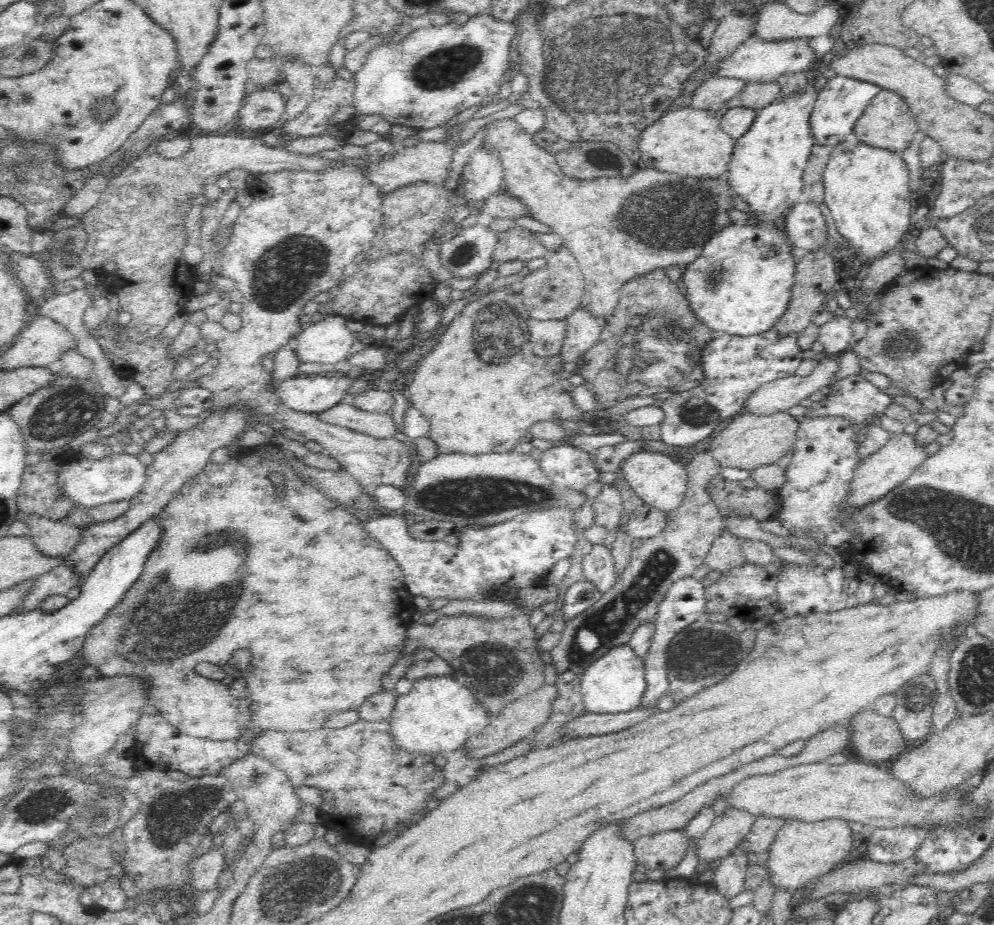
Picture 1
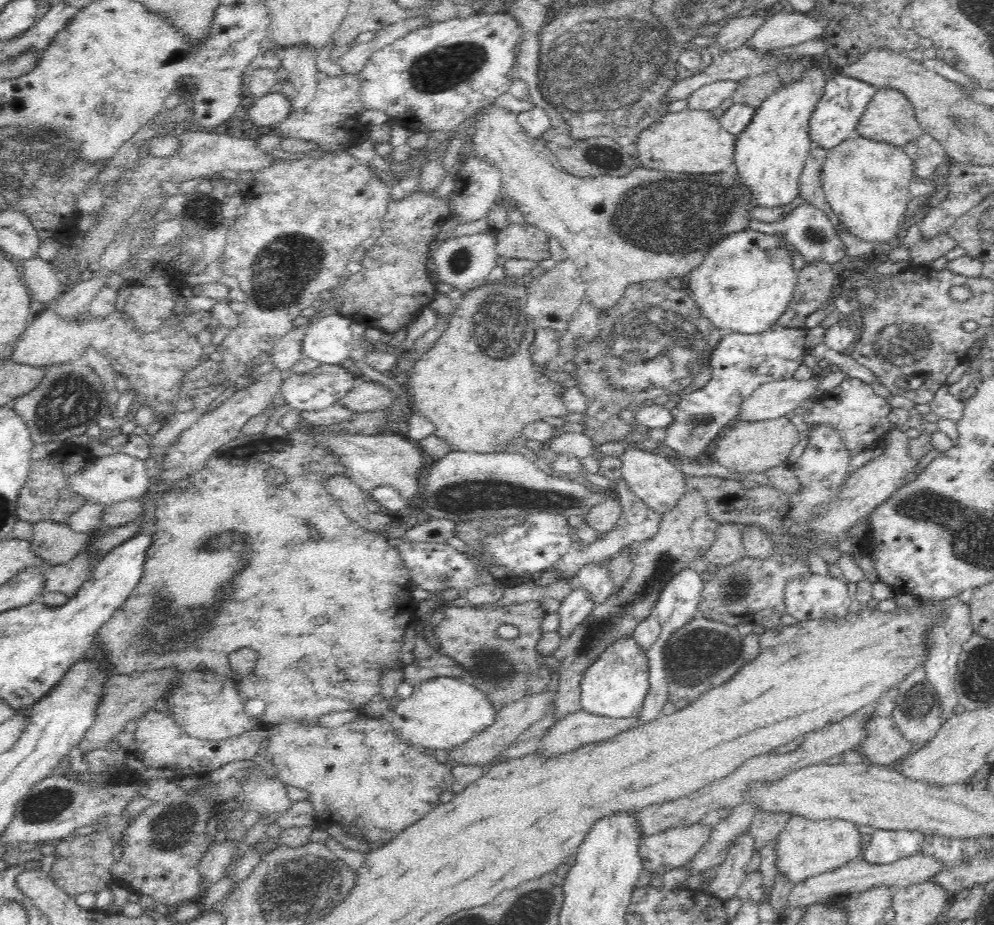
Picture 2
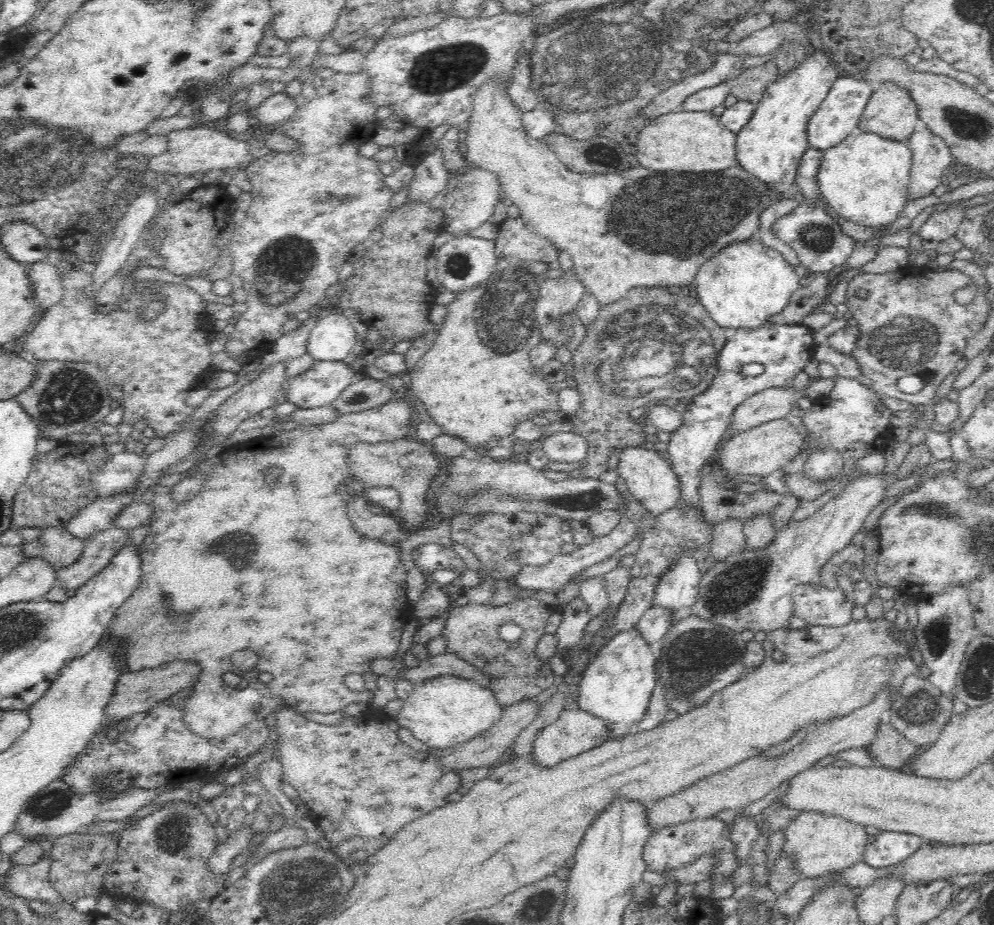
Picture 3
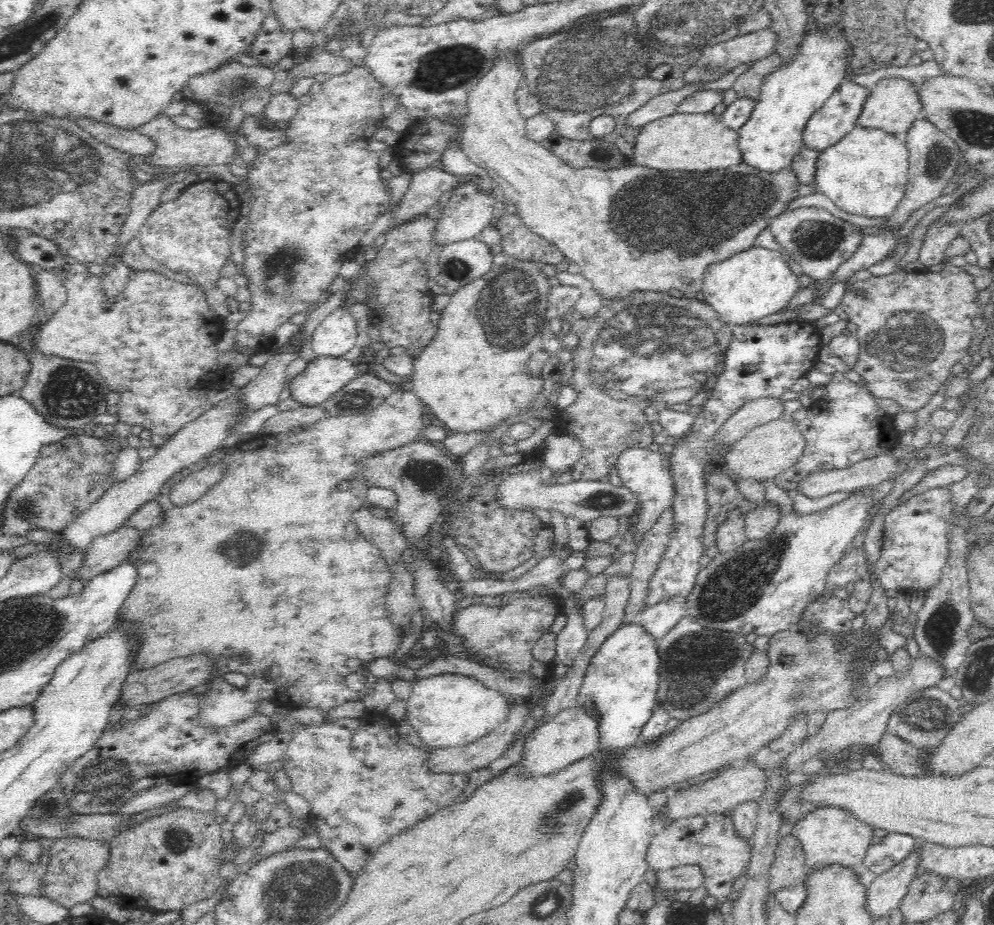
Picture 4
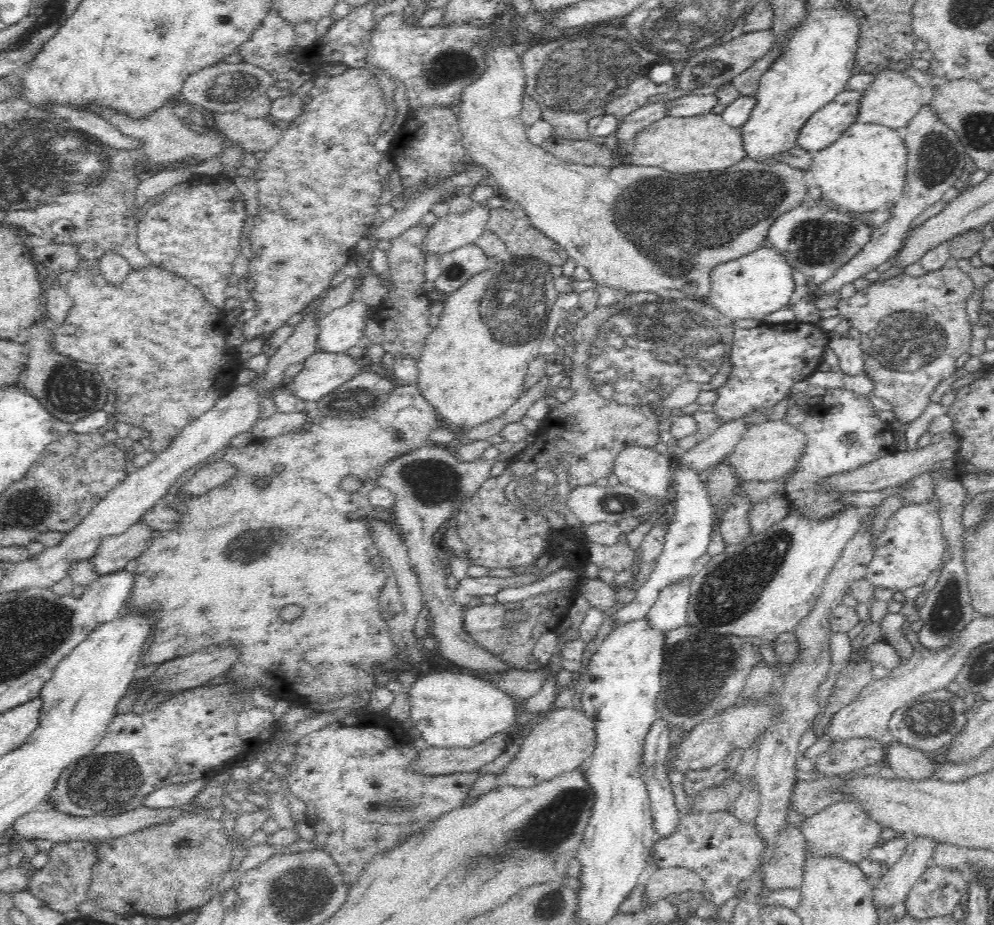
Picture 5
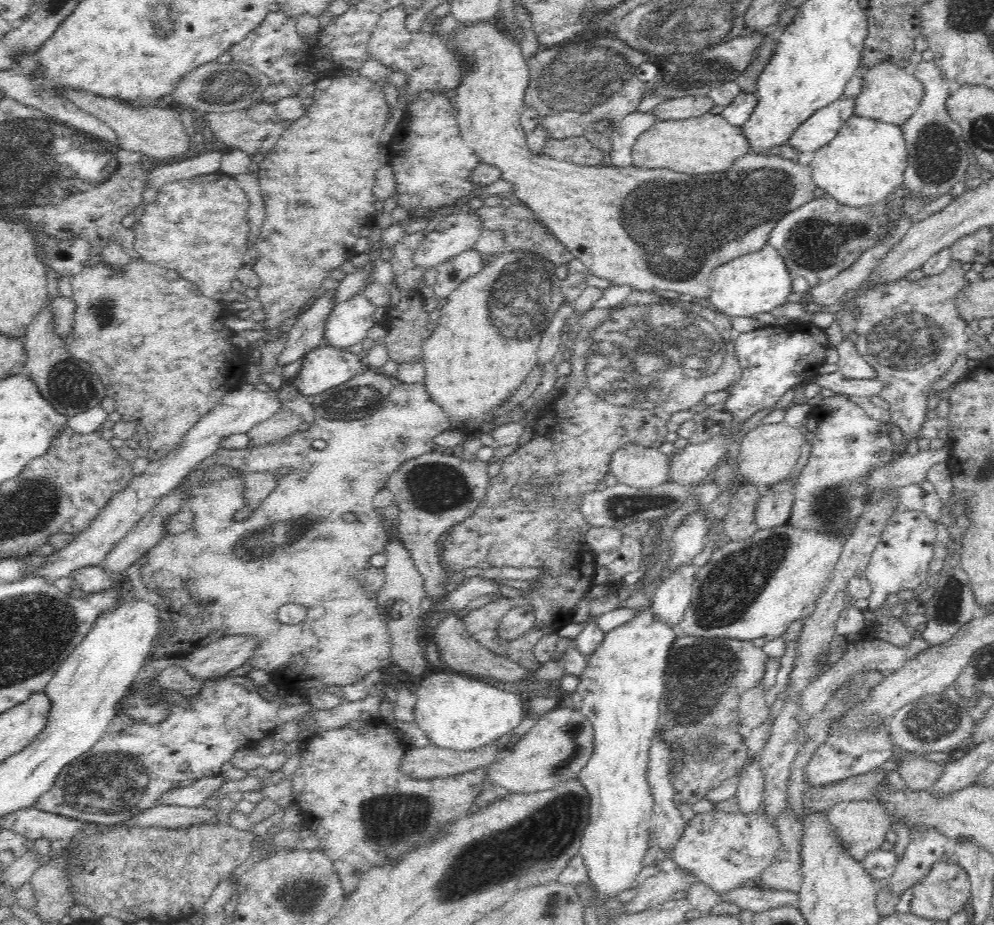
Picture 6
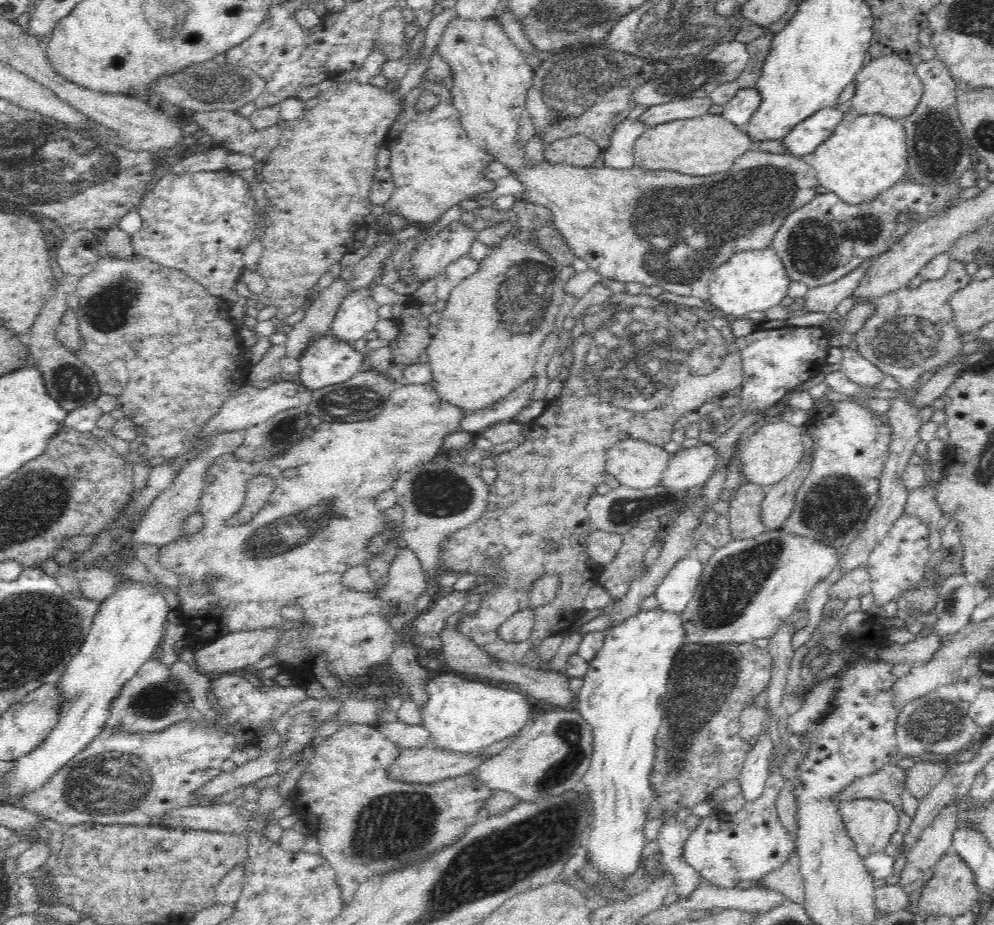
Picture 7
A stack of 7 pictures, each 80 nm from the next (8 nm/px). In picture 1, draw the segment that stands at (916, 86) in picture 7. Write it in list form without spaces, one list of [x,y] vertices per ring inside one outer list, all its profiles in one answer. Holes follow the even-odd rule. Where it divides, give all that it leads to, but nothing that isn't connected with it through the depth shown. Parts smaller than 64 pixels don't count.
[[[881,90],[860,115],[853,132],[862,144],[869,144],[874,148],[904,151],[918,130],[918,124],[914,121],[909,105],[903,97],[896,92]]]

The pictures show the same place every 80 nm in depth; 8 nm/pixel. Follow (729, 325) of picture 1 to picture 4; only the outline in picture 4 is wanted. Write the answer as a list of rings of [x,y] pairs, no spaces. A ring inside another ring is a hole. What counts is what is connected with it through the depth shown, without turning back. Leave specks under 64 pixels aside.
[[[833,26],[816,27],[805,33],[798,54],[766,76],[760,98],[751,118],[740,128],[738,148],[743,162],[764,172],[780,172],[791,168],[794,156],[804,148],[803,134],[811,116],[833,95],[847,77],[846,37]],[[754,245],[726,260],[709,264],[703,274],[701,294],[718,317],[732,326],[760,323],[764,316],[782,311],[799,288],[798,277],[780,251]]]

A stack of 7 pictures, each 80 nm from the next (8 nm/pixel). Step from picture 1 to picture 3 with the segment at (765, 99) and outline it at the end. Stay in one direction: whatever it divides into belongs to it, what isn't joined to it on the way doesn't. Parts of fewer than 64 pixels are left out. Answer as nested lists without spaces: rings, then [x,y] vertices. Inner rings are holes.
[[[775,59],[769,60],[751,69],[743,70],[732,82],[731,93],[740,100],[758,103],[762,100],[766,88],[778,80],[778,67]]]

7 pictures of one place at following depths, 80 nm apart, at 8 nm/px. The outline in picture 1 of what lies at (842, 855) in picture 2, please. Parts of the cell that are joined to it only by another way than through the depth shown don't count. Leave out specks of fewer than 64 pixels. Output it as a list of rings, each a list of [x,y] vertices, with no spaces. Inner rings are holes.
[[[830,818],[808,823],[787,819],[765,854],[764,869],[770,875],[770,883],[776,889],[785,888],[792,892],[803,890],[814,880],[834,870],[834,866],[838,866],[844,858],[858,854],[859,844],[855,837],[846,820]]]

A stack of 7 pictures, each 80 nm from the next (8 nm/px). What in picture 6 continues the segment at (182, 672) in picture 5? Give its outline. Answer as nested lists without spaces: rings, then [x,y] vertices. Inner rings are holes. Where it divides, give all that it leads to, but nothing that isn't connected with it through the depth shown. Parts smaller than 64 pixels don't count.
[[[246,634],[224,636],[180,658],[179,665],[192,677],[207,681],[242,666],[257,649]]]

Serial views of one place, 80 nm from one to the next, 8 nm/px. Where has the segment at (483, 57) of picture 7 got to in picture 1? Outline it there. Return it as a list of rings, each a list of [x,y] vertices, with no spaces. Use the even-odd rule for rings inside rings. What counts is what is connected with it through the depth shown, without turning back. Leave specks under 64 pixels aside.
[[[514,118],[496,120],[486,126],[482,145],[498,151],[503,168],[503,190],[526,203],[530,216],[551,226],[552,232],[560,236],[564,247],[574,255],[585,278],[585,291],[579,308],[589,310],[601,322],[614,314],[621,288],[627,280],[641,277],[654,269],[665,271],[672,265],[686,268],[701,255],[706,240],[710,240],[721,228],[733,224],[727,210],[734,208],[731,197],[734,192],[724,178],[680,178],[671,172],[646,169],[641,165],[626,178],[570,178],[561,171],[552,152],[538,147],[532,135],[526,134]]]

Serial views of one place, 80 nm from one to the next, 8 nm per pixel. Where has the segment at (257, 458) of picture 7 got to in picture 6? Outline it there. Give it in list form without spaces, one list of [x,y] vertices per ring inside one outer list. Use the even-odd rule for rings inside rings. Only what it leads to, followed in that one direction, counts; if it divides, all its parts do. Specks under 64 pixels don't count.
[[[282,409],[275,412],[268,420],[259,422],[248,430],[249,446],[264,446],[290,436],[305,427],[302,417],[294,411]]]

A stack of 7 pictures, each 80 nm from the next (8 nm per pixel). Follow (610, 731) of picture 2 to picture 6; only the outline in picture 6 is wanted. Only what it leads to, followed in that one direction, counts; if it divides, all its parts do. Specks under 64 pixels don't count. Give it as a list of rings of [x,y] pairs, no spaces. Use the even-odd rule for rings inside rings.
[[[568,703],[537,717],[537,723],[515,744],[508,756],[488,765],[486,779],[514,792],[542,792],[564,780],[578,778],[594,748],[593,724]]]

